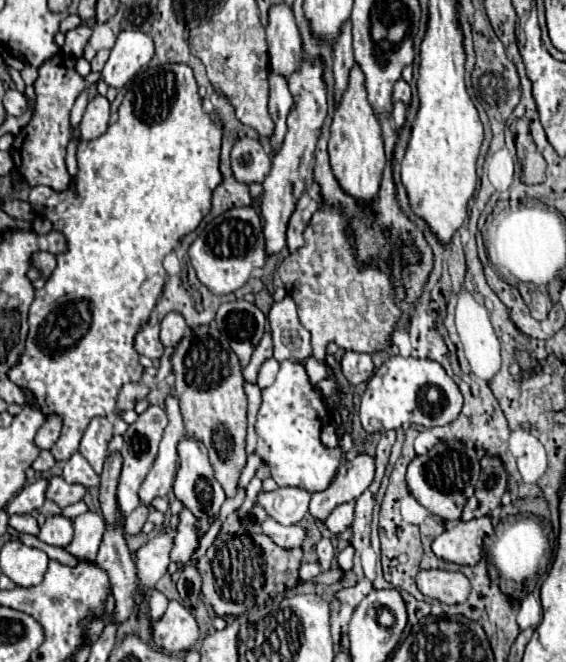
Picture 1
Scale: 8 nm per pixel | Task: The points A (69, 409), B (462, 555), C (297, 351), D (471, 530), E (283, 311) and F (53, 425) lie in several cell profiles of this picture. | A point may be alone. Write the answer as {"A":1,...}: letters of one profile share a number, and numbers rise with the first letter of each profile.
{"A":1,"B":2,"C":3,"D":2,"E":3,"F":4}

